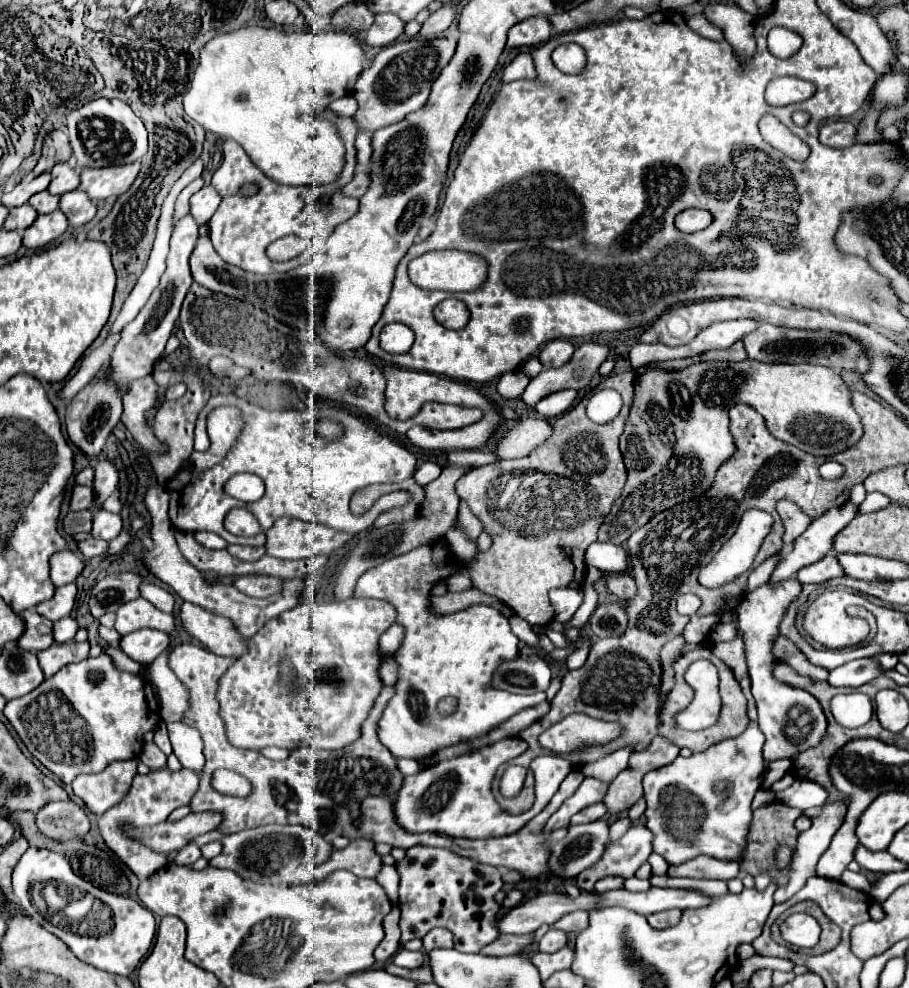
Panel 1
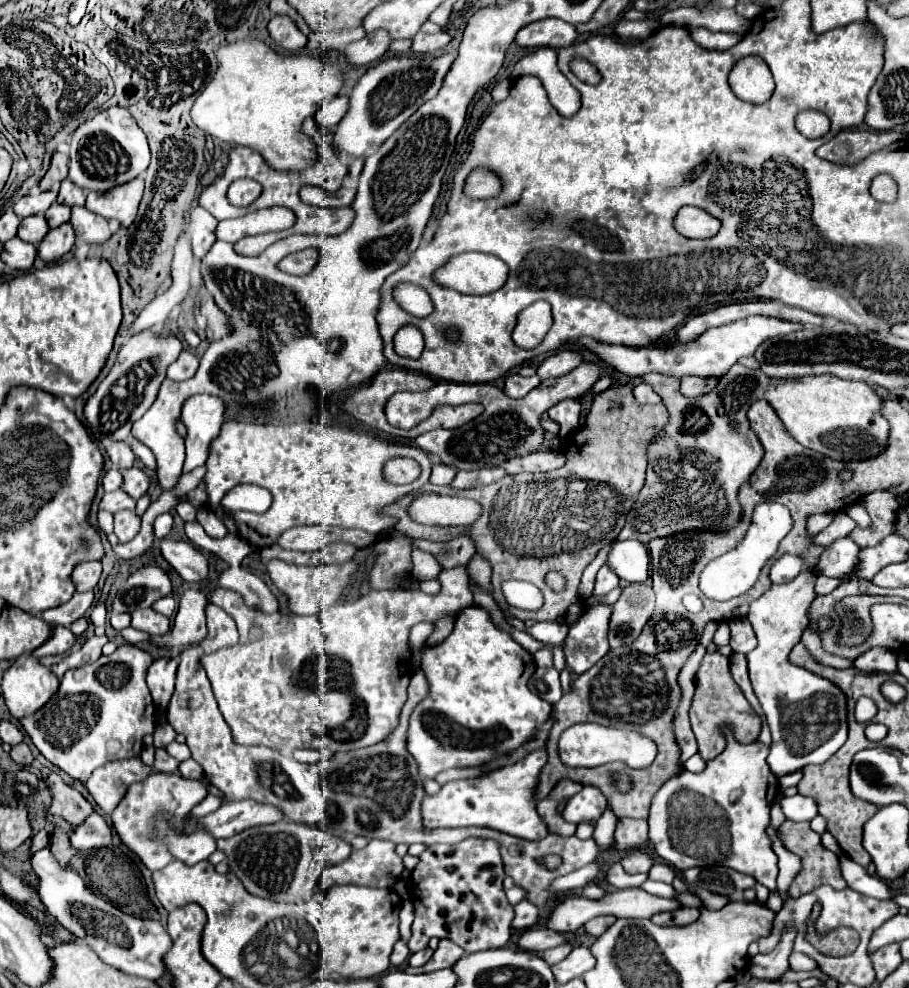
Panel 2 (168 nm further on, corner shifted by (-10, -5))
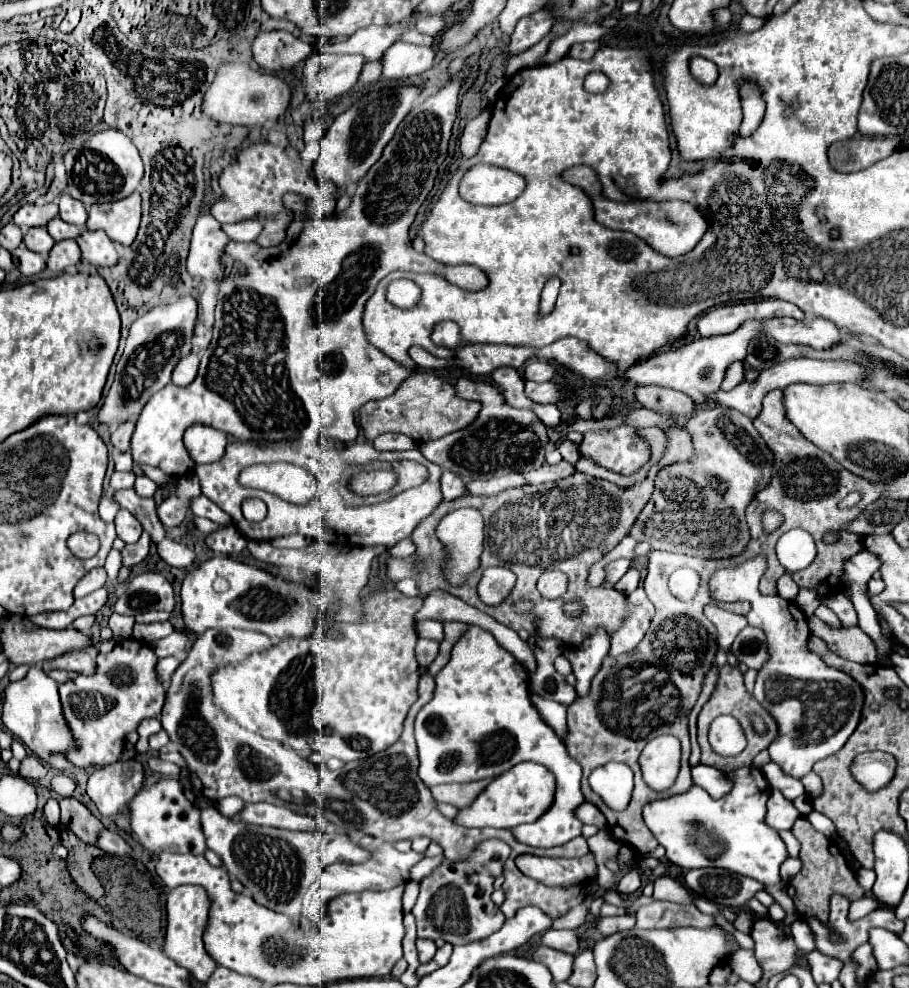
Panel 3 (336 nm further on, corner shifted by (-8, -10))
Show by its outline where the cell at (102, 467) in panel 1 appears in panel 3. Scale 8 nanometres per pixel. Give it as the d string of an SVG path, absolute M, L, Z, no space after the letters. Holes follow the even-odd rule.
M129 420L129 422L123 422L117 426L117 430L111 434L111 442L117 450L121 452L127 452L129 450L129 442L131 442L131 436L133 436L133 430L135 430L135 422Z

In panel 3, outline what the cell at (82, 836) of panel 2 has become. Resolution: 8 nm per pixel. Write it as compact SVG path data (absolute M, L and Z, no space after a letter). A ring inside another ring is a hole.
M103 830L99 834L99 840L97 840L97 846L109 854L117 854L117 856L131 856L131 846L115 832L111 830Z

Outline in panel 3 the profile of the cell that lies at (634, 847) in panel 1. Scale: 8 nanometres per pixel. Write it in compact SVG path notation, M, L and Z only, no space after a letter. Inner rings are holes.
M637 870L625 872L617 884L617 892L621 894L633 894L639 888L641 888L641 874Z

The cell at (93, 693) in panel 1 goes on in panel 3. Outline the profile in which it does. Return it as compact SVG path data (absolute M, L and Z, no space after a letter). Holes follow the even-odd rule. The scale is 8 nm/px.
M127 638L109 654L99 654L101 666L93 676L77 676L59 686L63 714L73 730L79 750L69 752L69 760L77 768L107 766L119 760L125 736L145 718L159 718L165 704L165 686L157 678L157 656L147 642Z

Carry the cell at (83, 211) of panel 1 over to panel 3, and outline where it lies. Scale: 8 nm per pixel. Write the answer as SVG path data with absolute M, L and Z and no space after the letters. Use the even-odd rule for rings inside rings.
M85 230L81 234L81 238L77 238L77 244L81 248L83 258L93 266L115 266L119 262L115 244L101 230L97 230L97 232Z

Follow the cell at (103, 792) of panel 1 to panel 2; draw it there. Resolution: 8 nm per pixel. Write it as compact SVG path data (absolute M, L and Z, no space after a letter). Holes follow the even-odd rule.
M139 759L113 761L111 765L103 765L103 769L95 769L95 773L87 779L85 787L95 803L103 809L103 813L109 815L123 799L127 787L131 783L143 781L149 773L151 769Z

